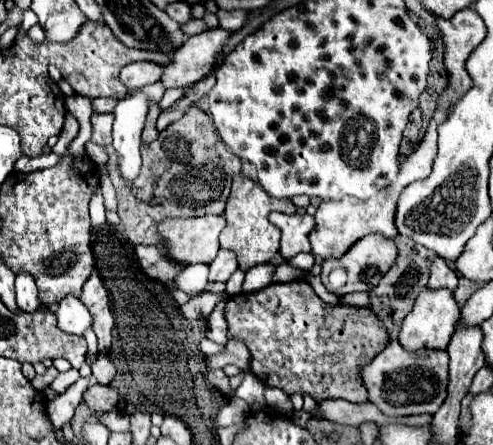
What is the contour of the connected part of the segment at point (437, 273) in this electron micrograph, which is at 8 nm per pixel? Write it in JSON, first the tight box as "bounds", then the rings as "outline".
{"bounds":[428,257,458,289],"outline":[[[436,257],[430,265],[430,281],[428,281],[428,287],[430,289],[440,289],[440,287],[448,287],[448,289],[456,289],[458,285],[458,275],[454,269],[450,269],[446,265],[444,259]]]}

